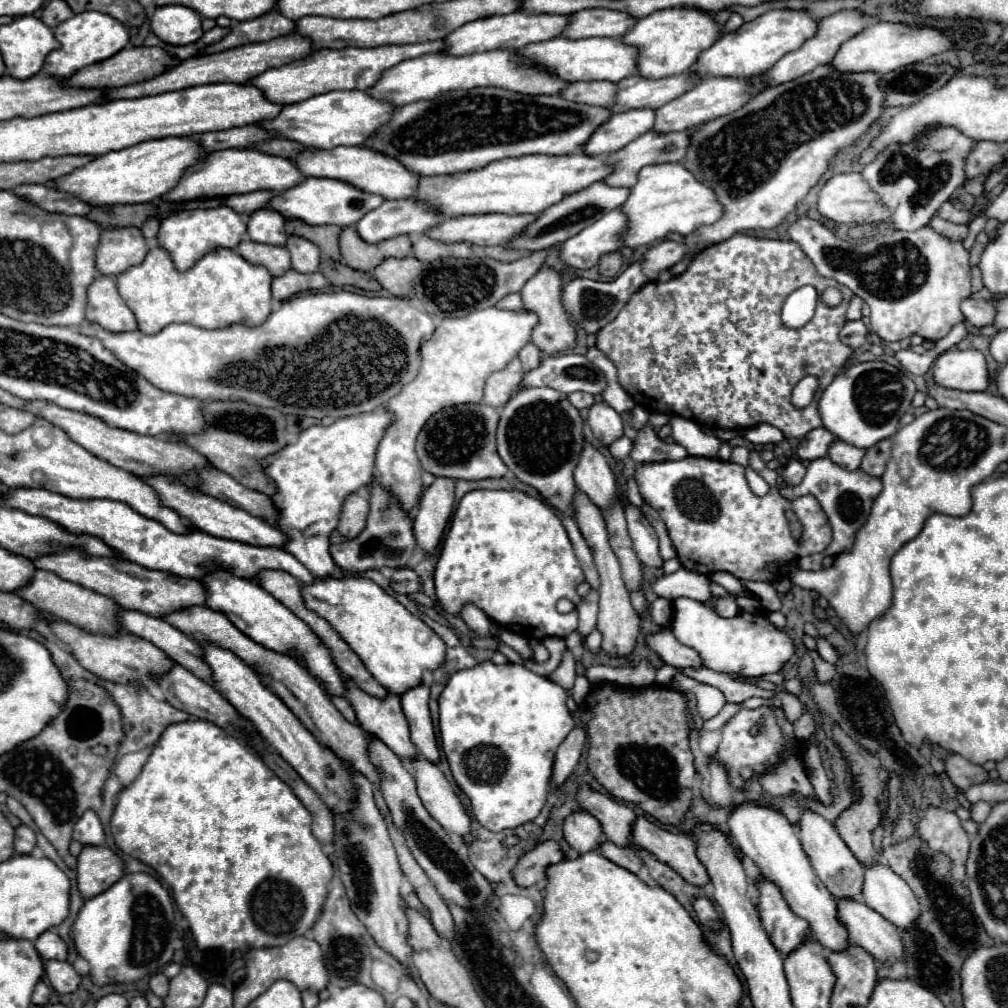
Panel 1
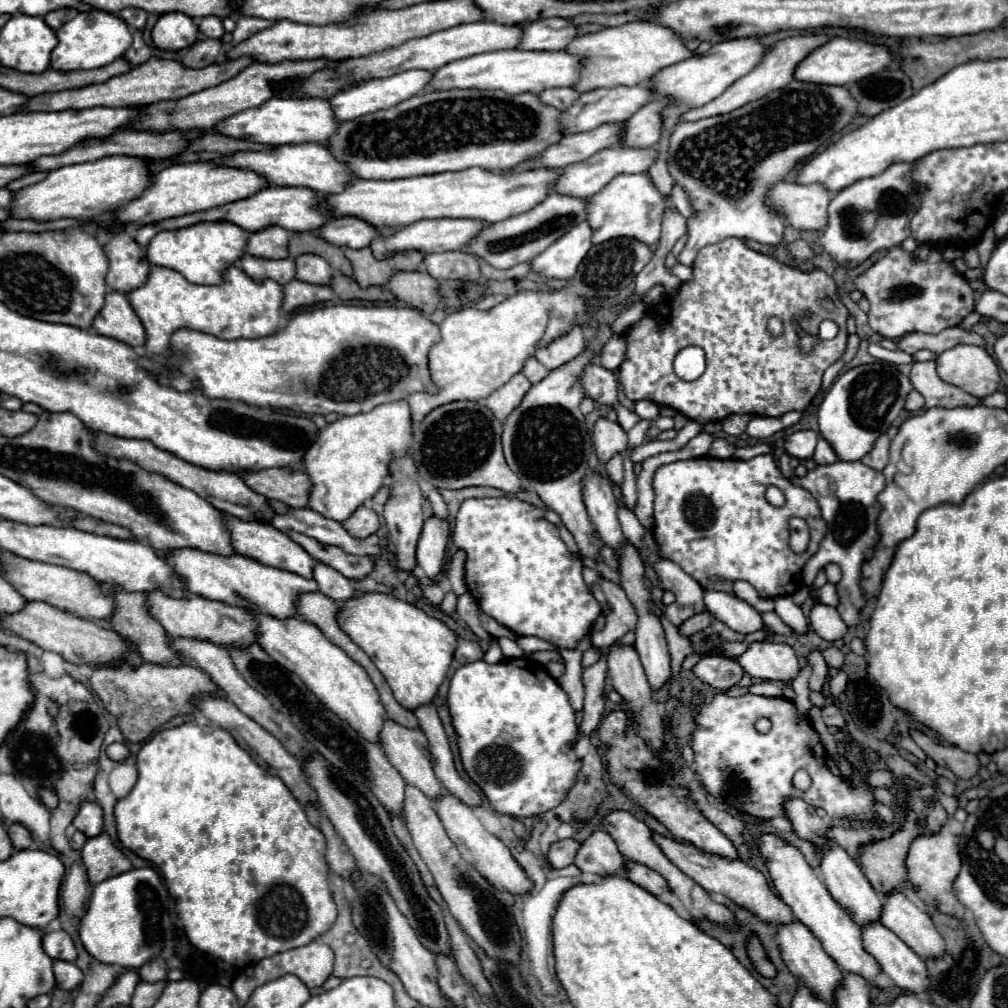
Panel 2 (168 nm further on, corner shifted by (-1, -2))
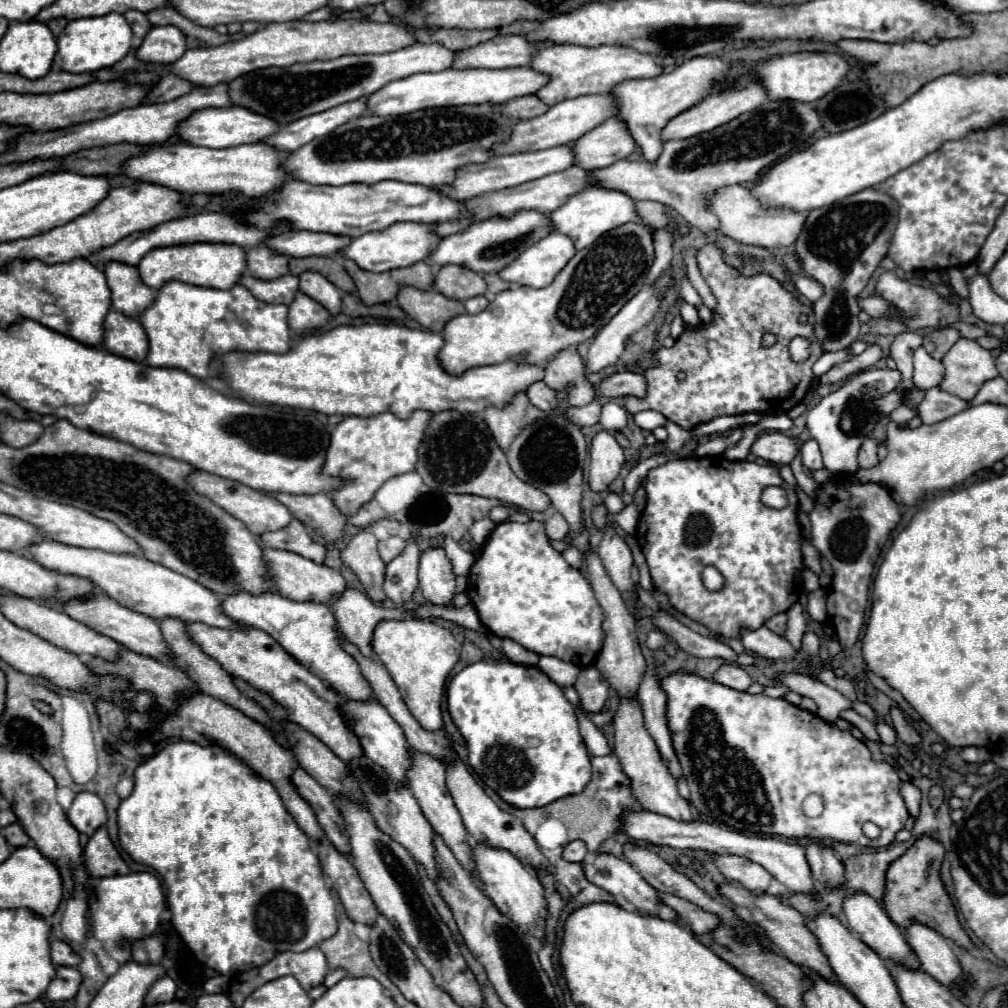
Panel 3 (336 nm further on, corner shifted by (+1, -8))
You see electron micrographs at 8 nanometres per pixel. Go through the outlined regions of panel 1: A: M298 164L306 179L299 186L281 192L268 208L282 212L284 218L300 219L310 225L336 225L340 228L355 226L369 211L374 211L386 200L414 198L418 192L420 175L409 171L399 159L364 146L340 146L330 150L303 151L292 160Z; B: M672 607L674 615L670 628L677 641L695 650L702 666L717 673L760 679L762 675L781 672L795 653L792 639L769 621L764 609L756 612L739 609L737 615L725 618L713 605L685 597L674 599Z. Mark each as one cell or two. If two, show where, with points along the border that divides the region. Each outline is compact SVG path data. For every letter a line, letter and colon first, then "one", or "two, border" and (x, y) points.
A: two, border (306, 177), (327, 176), (340, 178), (354, 184), (361, 190), (379, 194), (385, 200)
B: one

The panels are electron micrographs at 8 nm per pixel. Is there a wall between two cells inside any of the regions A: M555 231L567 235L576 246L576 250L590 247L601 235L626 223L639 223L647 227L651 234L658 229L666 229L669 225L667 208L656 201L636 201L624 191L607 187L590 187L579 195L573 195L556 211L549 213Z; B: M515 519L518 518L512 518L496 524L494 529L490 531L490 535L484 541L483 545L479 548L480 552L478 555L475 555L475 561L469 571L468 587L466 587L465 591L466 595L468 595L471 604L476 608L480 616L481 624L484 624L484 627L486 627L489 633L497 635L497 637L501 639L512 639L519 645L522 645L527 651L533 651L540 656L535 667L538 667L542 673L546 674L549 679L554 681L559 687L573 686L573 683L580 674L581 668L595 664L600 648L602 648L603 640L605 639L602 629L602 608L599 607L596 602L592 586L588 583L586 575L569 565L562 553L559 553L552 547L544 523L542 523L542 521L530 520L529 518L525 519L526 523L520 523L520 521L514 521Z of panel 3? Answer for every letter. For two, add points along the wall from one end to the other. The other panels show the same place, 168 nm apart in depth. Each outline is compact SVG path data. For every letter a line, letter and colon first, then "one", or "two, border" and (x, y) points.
A: two, border (637, 201), (635, 203), (635, 210), (653, 228), (657, 229)
B: two, border (540, 656), (557, 656), (563, 660), (573, 662), (580, 668)

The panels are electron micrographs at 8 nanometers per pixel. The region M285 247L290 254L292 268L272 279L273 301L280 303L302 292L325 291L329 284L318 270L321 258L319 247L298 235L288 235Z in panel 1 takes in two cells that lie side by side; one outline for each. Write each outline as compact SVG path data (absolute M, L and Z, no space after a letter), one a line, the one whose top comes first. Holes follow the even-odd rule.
M288 235L285 247L290 254L292 269L303 273L318 271L321 252L311 240L298 235Z
M291 268L283 272L283 275L275 276L271 282L272 298L277 303L298 293L325 291L327 287L329 287L327 278L319 270L303 273Z

